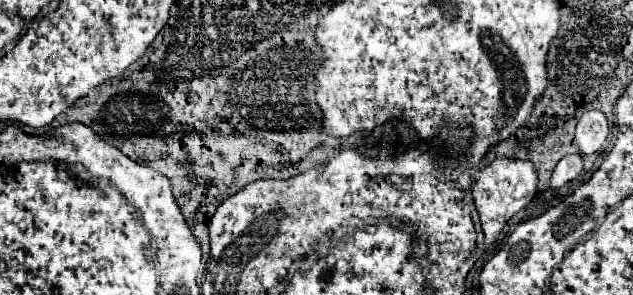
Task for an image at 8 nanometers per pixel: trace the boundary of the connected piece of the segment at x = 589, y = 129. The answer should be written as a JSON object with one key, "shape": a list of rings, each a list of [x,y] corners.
{"shape":[[[589,109],[587,113],[583,113],[575,131],[575,141],[581,153],[585,155],[597,153],[603,147],[607,135],[609,135],[609,125],[607,125],[607,117],[601,111]]]}

